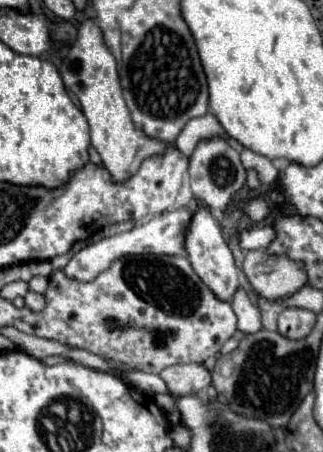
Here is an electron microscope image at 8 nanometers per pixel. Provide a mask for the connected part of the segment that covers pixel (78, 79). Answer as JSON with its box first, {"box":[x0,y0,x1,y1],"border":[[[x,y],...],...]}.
{"box":[61,21,167,183],"border":[[[85,21],[79,29],[77,41],[71,47],[69,55],[63,59],[61,77],[65,87],[79,99],[83,115],[91,127],[91,145],[99,151],[103,167],[109,171],[115,183],[127,181],[135,175],[141,163],[153,155],[163,155],[167,151],[167,143],[145,135],[131,119],[127,105],[123,103],[117,65],[113,55],[103,43],[103,33],[95,21]]]}

